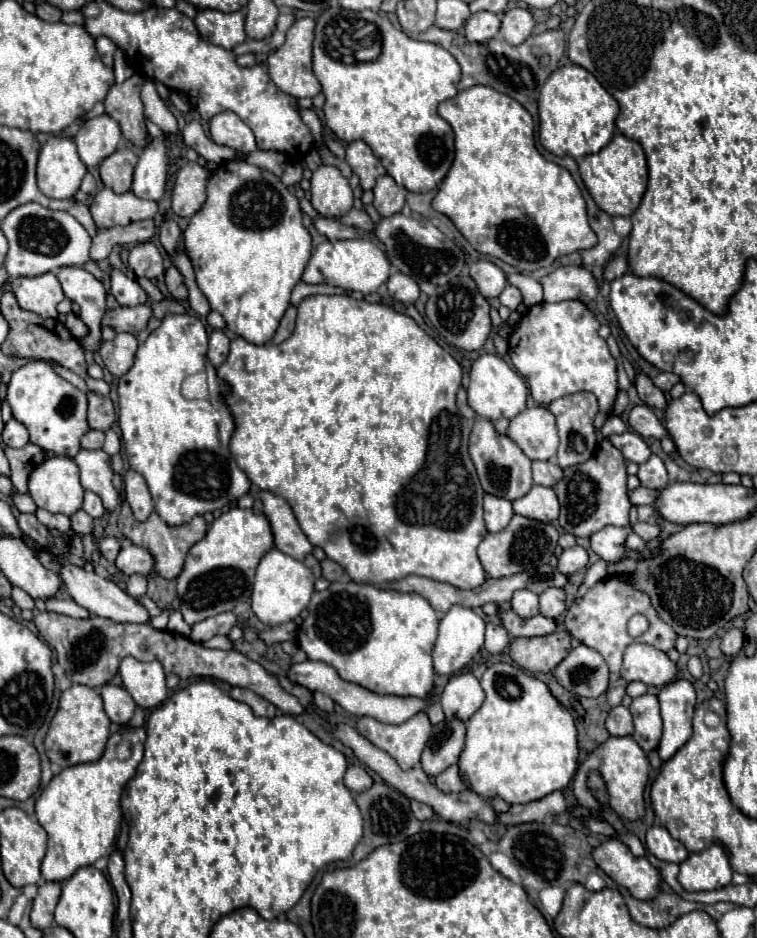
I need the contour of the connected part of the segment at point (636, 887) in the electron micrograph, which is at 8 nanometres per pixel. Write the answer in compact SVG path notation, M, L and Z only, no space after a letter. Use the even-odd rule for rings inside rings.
M608 839L594 847L596 865L618 885L626 887L636 899L652 899L658 891L660 873L646 857L636 857L618 839Z

